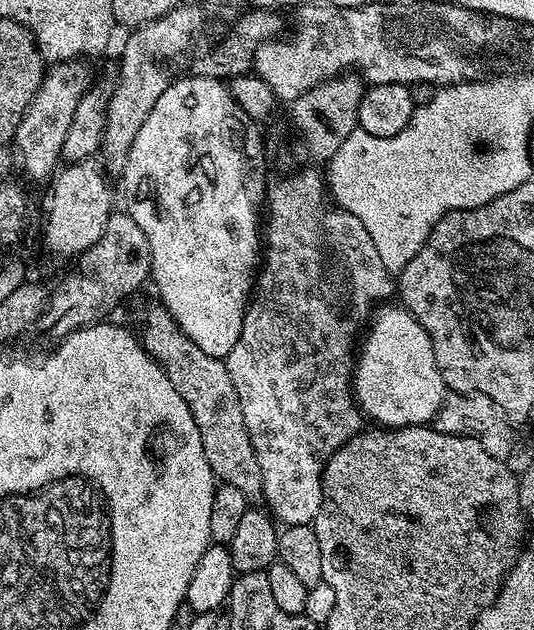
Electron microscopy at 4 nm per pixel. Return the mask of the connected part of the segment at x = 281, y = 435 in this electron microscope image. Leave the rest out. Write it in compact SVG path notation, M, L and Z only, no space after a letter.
M358 221L356 224L266 224L262 232L262 267L259 269L258 275L254 281L254 291L251 293L248 301L248 307L244 309L244 321L242 322L242 334L238 334L238 342L234 342L234 350L230 350L230 354L226 357L226 363L230 370L230 382L234 382L234 390L238 394L238 402L242 406L242 418L246 418L246 430L250 434L250 442L254 446L254 454L258 458L258 466L261 470L262 486L264 487L263 503L267 511L281 525L311 525L315 521L318 510L322 506L322 477L324 476L324 467L328 465L328 459L341 448L347 441L352 440L354 437L360 435L362 431L362 413L354 399L352 391L352 377L354 375L354 349L358 344L358 337L365 331L366 325L369 323L370 317L375 313L378 306L383 305L385 302L394 296L394 276L391 271L388 271L386 266L379 260L378 252L375 249L374 242L370 240L370 234L362 226L362 222Z

